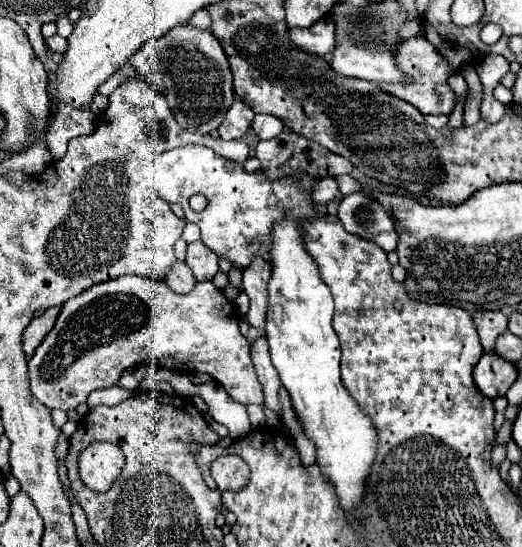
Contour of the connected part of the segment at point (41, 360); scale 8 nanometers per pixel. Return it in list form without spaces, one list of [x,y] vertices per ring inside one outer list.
[[[121,276],[103,284],[95,284],[63,304],[57,324],[29,360],[31,394],[51,410],[59,408],[69,412],[83,404],[93,390],[115,386],[121,372],[141,364],[180,372],[205,372],[215,378],[235,402],[263,404],[261,384],[257,382],[257,374],[249,356],[249,342],[239,332],[237,312],[225,294],[217,290],[213,282],[197,282],[189,294],[177,294],[169,290],[165,280],[145,276]]]

